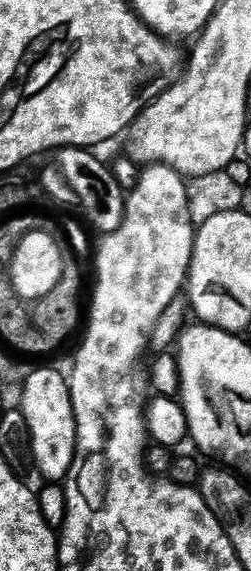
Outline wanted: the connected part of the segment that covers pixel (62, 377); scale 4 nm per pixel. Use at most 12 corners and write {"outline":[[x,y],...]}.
{"outline":[[32,371],[20,409],[47,483],[74,469],[78,425],[67,375]]}

